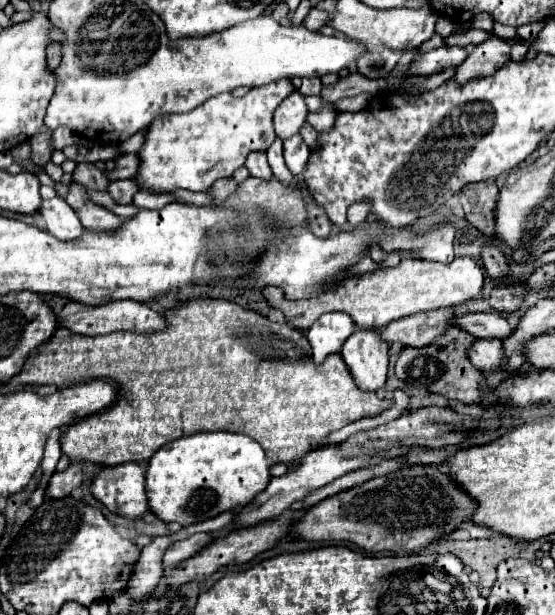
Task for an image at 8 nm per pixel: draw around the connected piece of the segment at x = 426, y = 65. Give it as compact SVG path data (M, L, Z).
M460 46L436 48L428 54L418 56L418 60L410 64L410 76L430 76L446 68L456 68L458 64L462 64L462 60L466 60L466 56L468 56L466 48Z

